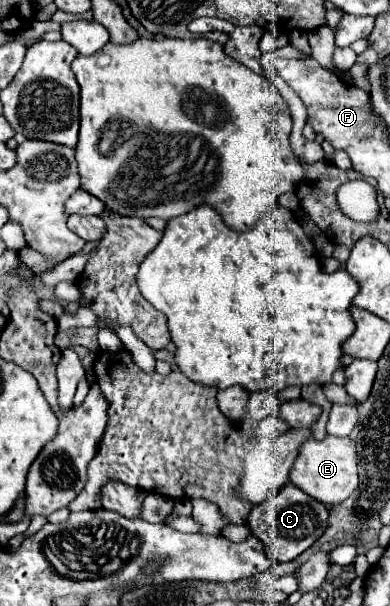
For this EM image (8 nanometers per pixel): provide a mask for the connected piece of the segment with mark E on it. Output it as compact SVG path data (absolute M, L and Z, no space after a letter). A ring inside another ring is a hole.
M326 435L322 441L318 439L308 439L302 445L302 451L292 465L290 471L290 481L300 487L304 493L310 497L316 497L316 501L324 503L326 507L334 507L340 501L348 499L356 487L358 487L358 451L356 451L356 441L350 437L336 437L336 435Z

